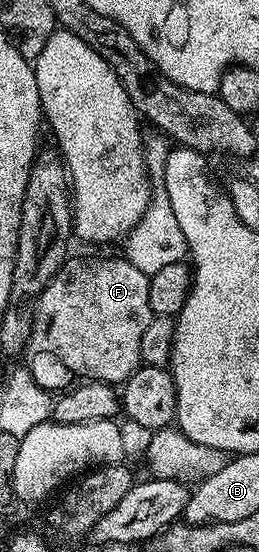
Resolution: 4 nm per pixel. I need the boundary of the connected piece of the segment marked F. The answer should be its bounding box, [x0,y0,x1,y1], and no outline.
[24,255,155,387]

